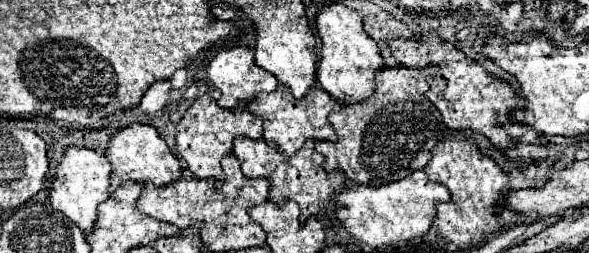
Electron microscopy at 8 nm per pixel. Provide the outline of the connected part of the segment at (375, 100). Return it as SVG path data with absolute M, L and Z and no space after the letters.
M387 67L377 73L375 81L377 89L365 103L343 107L339 113L329 115L329 123L337 133L337 141L333 143L337 169L359 185L373 183L373 187L379 187L423 169L431 159L433 147L449 135L449 129L425 95L429 83L423 73L407 67Z

